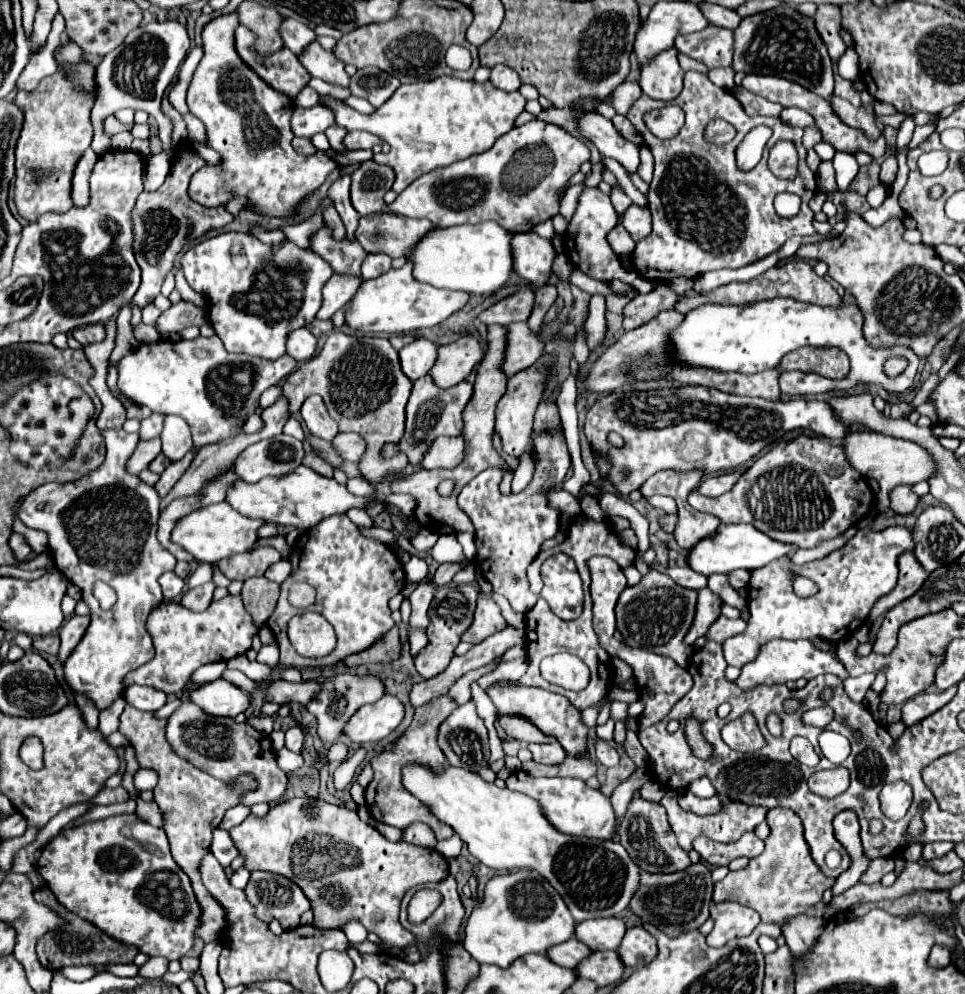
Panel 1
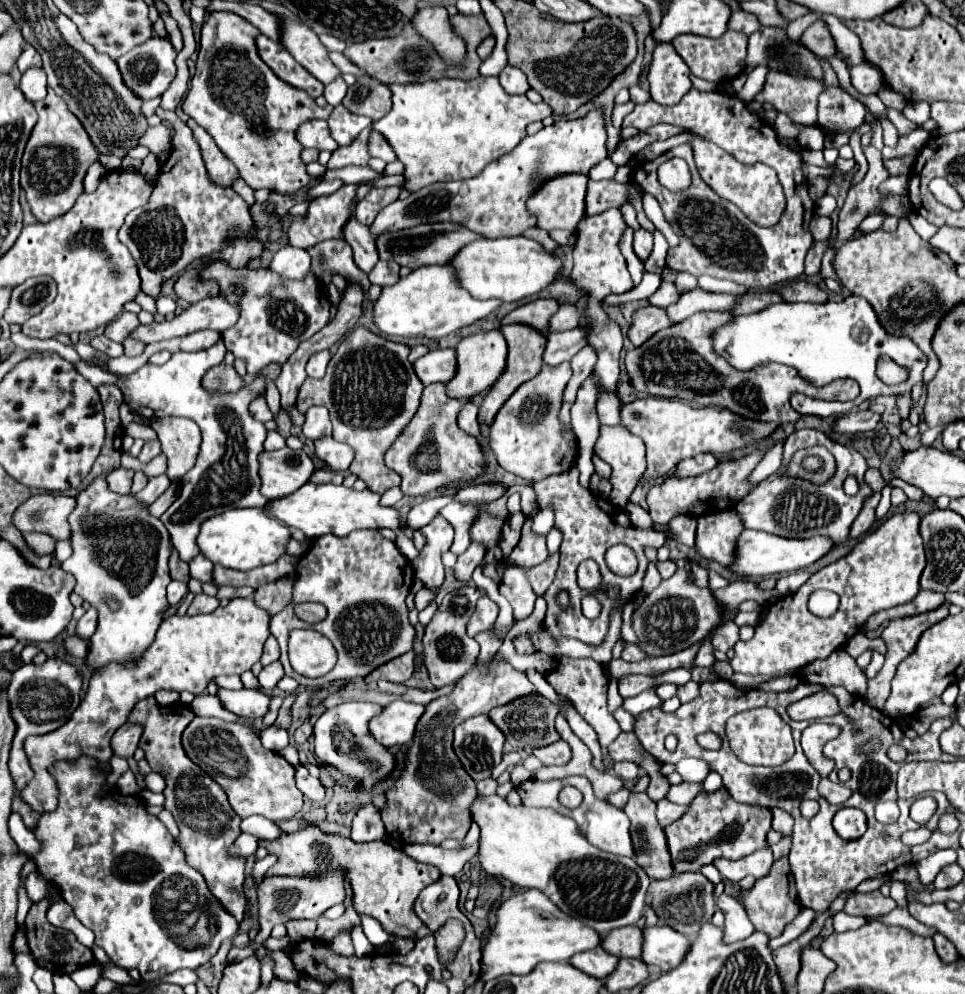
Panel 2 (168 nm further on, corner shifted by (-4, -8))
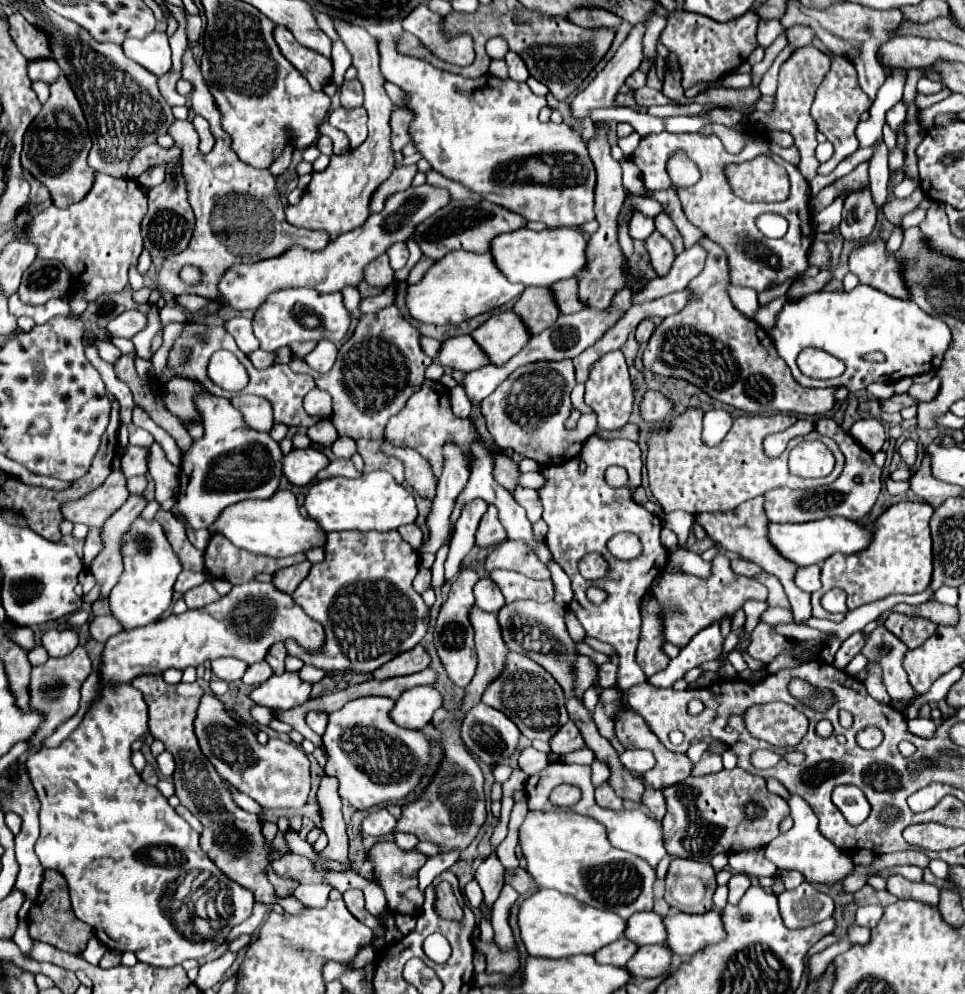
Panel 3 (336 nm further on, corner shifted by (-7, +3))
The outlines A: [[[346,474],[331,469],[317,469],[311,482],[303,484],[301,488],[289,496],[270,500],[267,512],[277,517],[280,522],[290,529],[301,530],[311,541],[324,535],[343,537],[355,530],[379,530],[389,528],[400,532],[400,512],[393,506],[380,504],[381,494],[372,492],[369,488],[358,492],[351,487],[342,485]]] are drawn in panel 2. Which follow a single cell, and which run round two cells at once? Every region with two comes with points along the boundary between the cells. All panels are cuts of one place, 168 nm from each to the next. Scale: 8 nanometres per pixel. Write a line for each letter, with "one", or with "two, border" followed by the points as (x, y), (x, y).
A: two, border (311, 481), (317, 484), (330, 483), (341, 485)

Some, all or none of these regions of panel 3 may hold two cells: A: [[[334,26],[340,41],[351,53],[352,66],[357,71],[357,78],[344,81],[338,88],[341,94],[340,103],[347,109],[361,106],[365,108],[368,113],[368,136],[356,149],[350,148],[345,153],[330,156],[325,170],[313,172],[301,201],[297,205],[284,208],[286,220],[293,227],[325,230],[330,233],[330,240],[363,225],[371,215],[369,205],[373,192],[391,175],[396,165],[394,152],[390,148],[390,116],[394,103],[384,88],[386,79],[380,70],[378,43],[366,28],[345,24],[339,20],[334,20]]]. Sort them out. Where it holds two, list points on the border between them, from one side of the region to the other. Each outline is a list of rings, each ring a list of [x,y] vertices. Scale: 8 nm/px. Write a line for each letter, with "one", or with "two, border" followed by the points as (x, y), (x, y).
A: two, border (355, 78), (362, 86), (362, 106)

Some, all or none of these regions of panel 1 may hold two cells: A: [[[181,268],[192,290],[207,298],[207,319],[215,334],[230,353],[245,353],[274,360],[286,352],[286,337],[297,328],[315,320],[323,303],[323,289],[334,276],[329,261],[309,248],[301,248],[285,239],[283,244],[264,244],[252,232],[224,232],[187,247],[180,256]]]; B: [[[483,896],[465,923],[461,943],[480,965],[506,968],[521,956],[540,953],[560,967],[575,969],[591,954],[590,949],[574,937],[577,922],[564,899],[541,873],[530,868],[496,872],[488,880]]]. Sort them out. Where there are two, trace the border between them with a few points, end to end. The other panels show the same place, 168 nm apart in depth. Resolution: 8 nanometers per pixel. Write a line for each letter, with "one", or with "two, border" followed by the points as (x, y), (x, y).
A: one
B: two, border (573, 937), (551, 946), (545, 954)

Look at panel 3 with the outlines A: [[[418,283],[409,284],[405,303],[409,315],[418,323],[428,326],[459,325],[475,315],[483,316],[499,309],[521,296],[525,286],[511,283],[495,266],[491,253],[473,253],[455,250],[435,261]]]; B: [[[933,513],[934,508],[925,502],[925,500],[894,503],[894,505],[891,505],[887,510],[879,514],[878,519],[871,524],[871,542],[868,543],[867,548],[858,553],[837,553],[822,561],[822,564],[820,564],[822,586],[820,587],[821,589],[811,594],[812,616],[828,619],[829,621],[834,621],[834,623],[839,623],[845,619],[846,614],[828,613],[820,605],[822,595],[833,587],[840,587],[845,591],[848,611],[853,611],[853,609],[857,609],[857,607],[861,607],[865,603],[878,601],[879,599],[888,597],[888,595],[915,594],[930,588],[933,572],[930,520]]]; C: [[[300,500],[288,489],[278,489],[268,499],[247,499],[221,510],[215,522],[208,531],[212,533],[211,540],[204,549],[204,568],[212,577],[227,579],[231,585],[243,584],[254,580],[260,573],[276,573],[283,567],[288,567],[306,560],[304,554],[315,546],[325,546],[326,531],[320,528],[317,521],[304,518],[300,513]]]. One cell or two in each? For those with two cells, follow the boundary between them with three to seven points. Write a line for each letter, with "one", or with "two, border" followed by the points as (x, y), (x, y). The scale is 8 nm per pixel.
A: one
B: one
C: two, border (212, 534), (223, 535), (235, 546), (257, 555), (283, 557), (297, 552), (303, 553)

